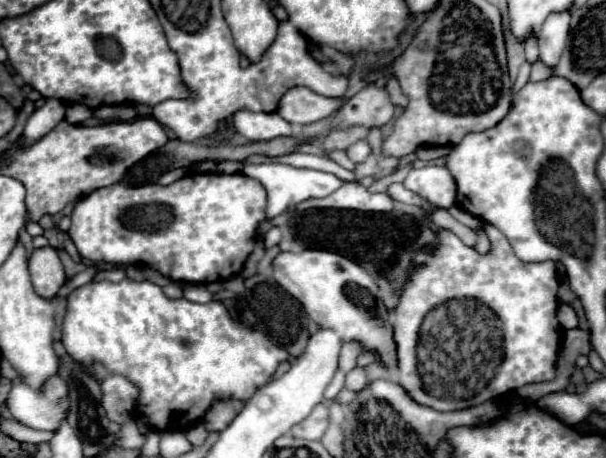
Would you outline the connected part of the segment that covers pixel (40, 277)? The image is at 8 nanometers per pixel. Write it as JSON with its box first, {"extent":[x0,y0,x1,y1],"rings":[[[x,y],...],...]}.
{"extent":[28,246,66,298],"rings":[[[52,246],[34,250],[28,260],[28,270],[30,270],[32,286],[36,294],[42,298],[54,298],[60,286],[66,282],[64,266],[58,258],[58,252]]]}

